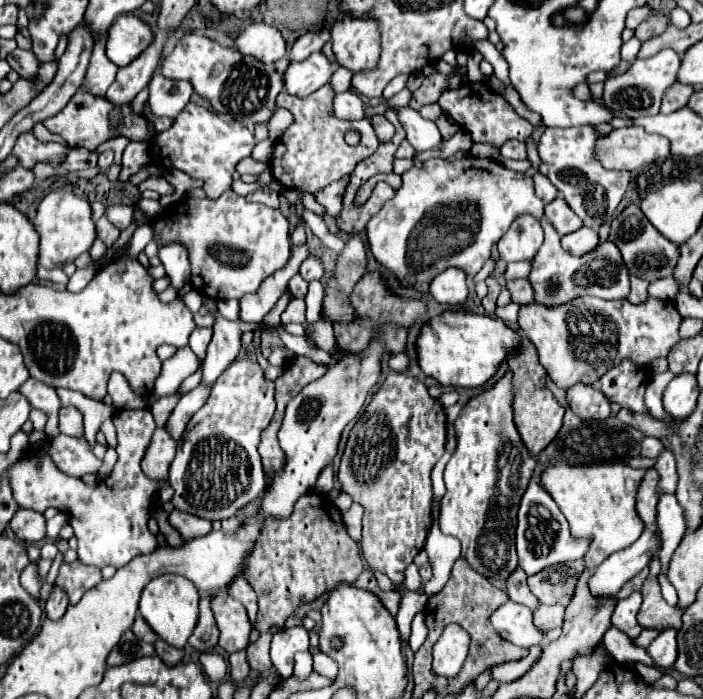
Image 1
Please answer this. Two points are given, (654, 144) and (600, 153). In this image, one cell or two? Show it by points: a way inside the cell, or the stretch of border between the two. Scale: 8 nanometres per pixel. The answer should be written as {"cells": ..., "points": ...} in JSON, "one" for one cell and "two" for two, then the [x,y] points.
{"cells":"one","points":[[627,154]]}

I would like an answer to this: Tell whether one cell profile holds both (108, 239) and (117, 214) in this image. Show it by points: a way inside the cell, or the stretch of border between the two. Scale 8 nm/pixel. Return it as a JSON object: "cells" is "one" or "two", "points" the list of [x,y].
{"cells":"two","points":[[105,214],[107,216],[107,219],[109,219],[109,221],[113,225],[115,225],[115,227],[117,227],[117,229],[121,230],[121,232]]}

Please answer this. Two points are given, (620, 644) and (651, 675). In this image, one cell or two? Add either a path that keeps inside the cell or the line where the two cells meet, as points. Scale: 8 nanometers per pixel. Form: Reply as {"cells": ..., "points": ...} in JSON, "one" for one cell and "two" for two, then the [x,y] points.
{"cells":"two","points":[[632,665],[641,662],[645,665],[658,669],[659,671],[661,671],[662,674]]}

